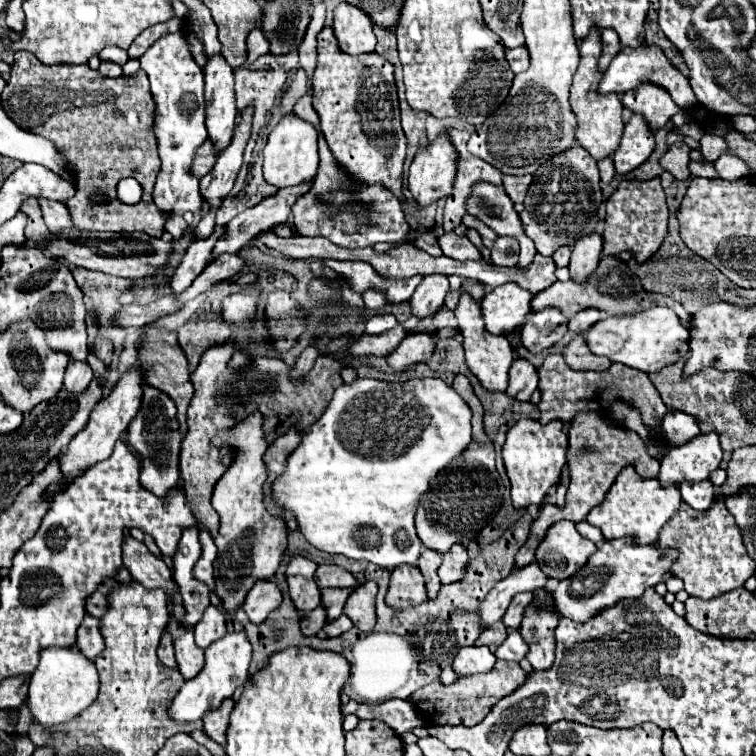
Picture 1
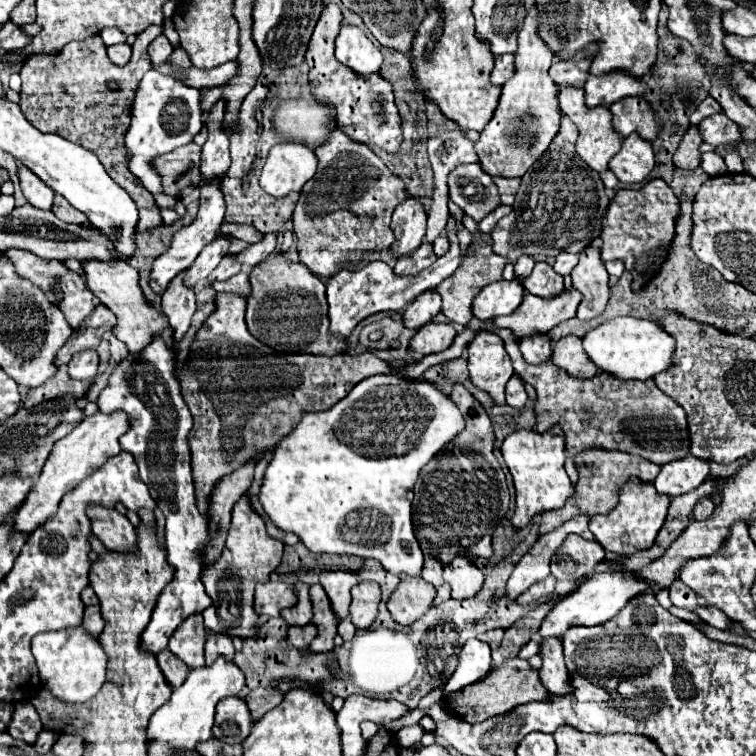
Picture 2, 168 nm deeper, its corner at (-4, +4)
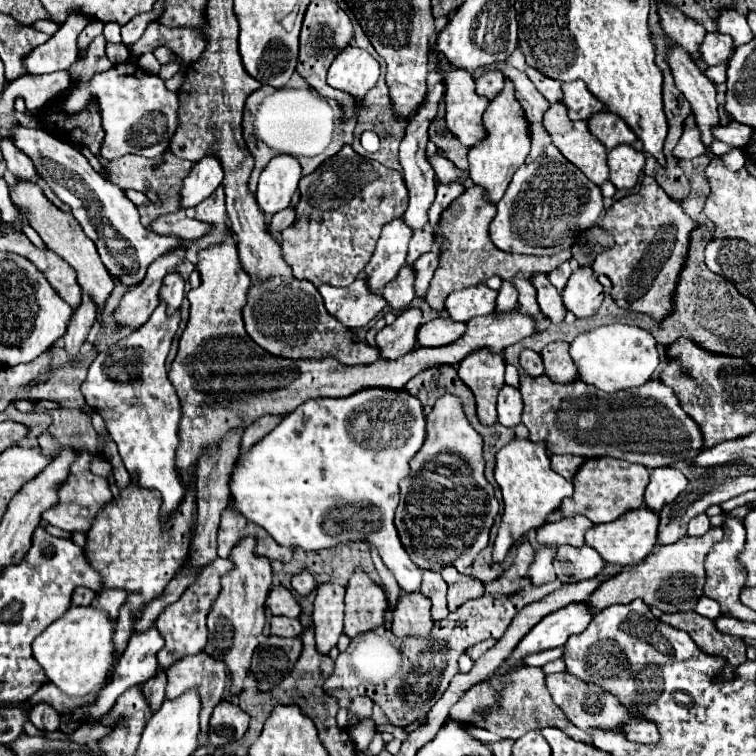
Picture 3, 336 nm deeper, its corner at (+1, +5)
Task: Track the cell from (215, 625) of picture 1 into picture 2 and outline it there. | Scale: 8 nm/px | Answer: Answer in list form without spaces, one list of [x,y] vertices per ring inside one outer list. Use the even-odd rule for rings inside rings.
[[[209,634],[207,636],[207,644],[205,644],[205,666],[211,666],[211,662],[215,662],[215,658],[223,656],[223,658],[231,658],[233,660],[235,648],[229,636],[225,634]]]

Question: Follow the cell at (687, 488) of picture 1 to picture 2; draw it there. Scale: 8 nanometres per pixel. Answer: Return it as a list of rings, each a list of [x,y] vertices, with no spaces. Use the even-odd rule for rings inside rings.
[[[703,498],[703,500],[699,500],[699,502],[697,502],[693,518],[695,518],[695,520],[703,520],[703,518],[709,518],[709,516],[711,516],[711,512],[713,512],[713,508],[715,508],[713,500],[709,500],[709,498]]]

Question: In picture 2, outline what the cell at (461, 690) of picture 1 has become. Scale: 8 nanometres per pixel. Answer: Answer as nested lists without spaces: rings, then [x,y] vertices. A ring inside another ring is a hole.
[[[511,658],[503,666],[499,666],[497,670],[489,672],[483,680],[479,680],[475,684],[469,684],[463,690],[445,698],[445,704],[453,706],[453,712],[461,720],[469,722],[469,724],[477,724],[477,722],[483,722],[491,716],[507,714],[519,704],[527,704],[527,702],[535,702],[535,700],[541,702],[541,700],[547,700],[547,698],[549,698],[549,690],[541,684],[539,672],[535,668],[531,668],[531,664],[527,660]]]

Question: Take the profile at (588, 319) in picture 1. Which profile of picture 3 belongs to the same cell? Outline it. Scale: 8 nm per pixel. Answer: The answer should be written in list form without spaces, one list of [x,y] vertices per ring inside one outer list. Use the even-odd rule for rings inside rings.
[[[578,267],[564,291],[562,291],[562,299],[564,299],[564,305],[566,309],[570,309],[578,319],[586,319],[586,317],[592,317],[602,299],[604,299],[604,291],[602,291],[602,285],[598,283],[592,267]]]

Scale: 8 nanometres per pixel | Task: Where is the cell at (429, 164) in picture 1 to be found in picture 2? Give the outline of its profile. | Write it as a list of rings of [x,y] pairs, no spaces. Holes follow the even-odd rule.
[[[409,198],[395,208],[393,222],[391,222],[395,242],[391,244],[391,250],[399,258],[411,256],[413,250],[421,246],[425,238],[425,220],[427,220],[427,214],[415,198]]]

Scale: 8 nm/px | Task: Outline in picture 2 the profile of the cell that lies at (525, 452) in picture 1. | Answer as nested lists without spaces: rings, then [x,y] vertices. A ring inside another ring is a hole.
[[[559,426],[551,428],[545,434],[537,434],[535,430],[517,430],[511,436],[505,438],[501,446],[505,464],[513,476],[513,486],[517,494],[515,502],[515,514],[511,518],[511,524],[515,528],[525,528],[529,520],[535,514],[543,514],[547,510],[561,508],[571,494],[575,494],[575,488],[563,468],[565,462],[565,438]]]

